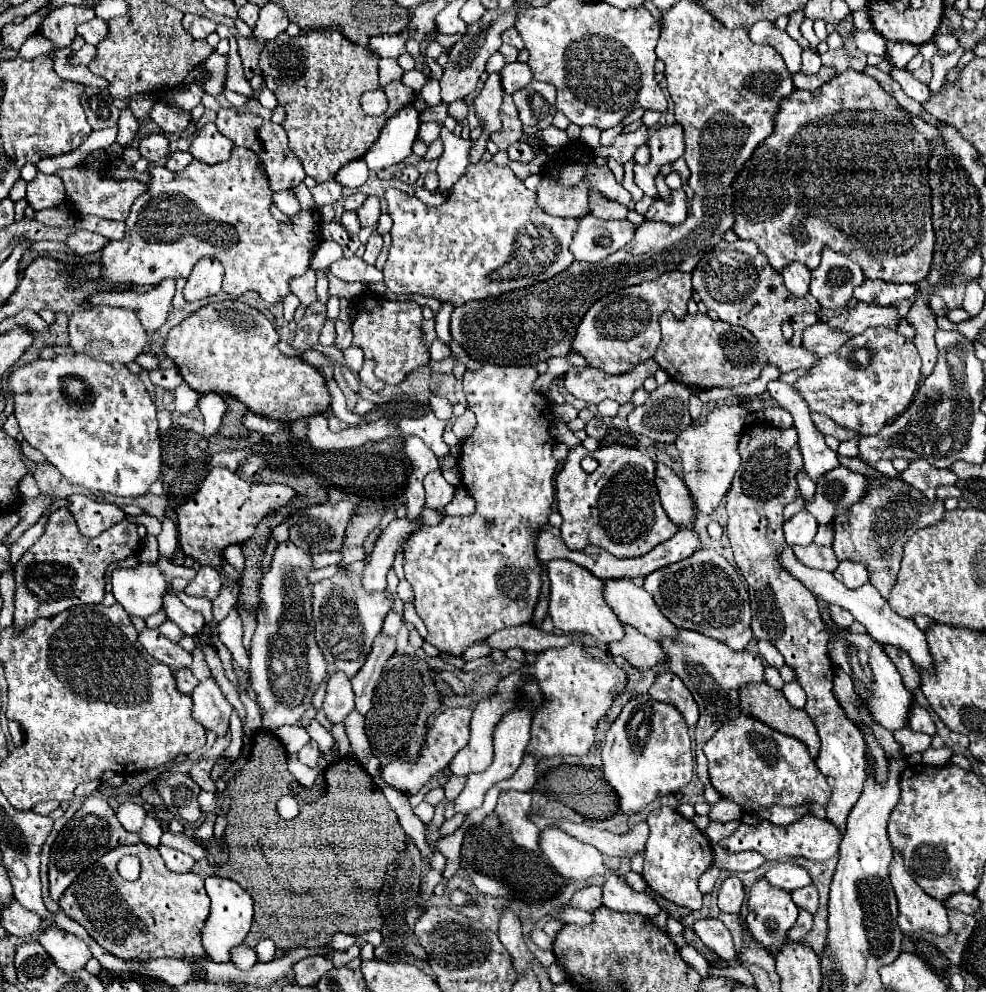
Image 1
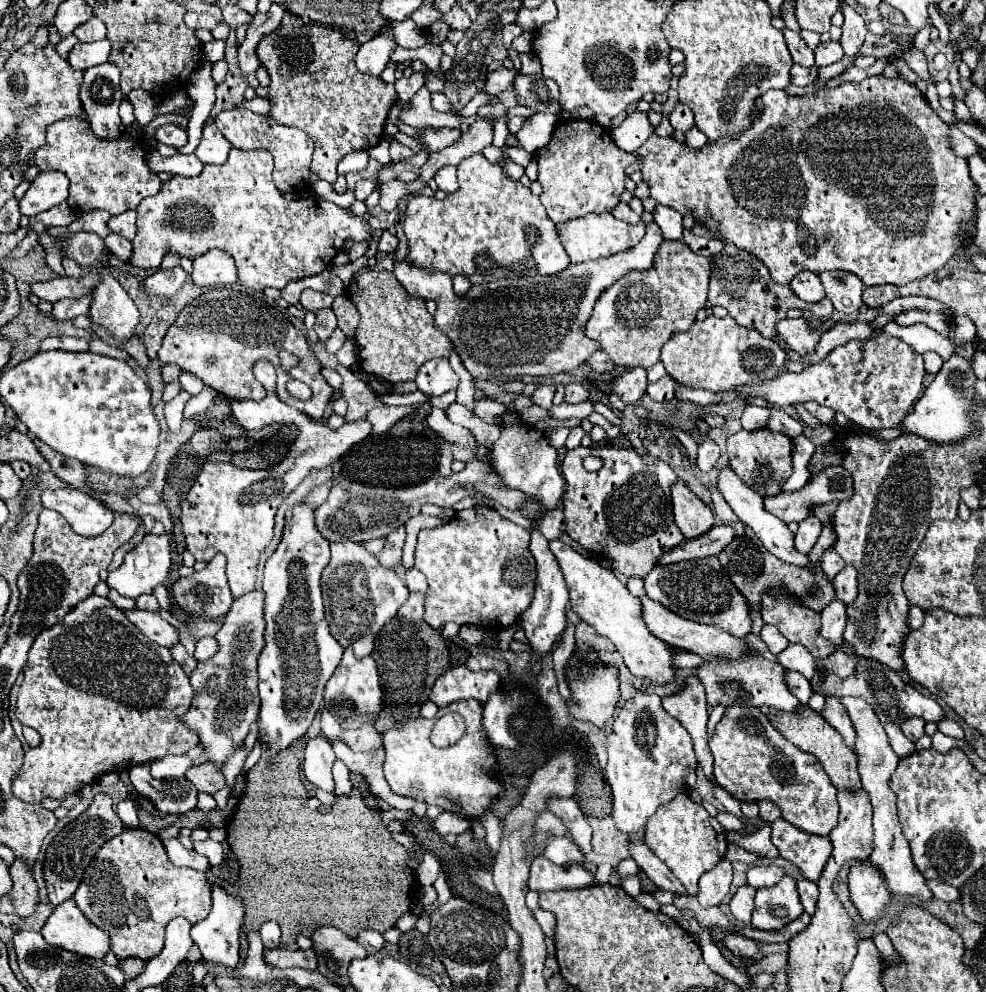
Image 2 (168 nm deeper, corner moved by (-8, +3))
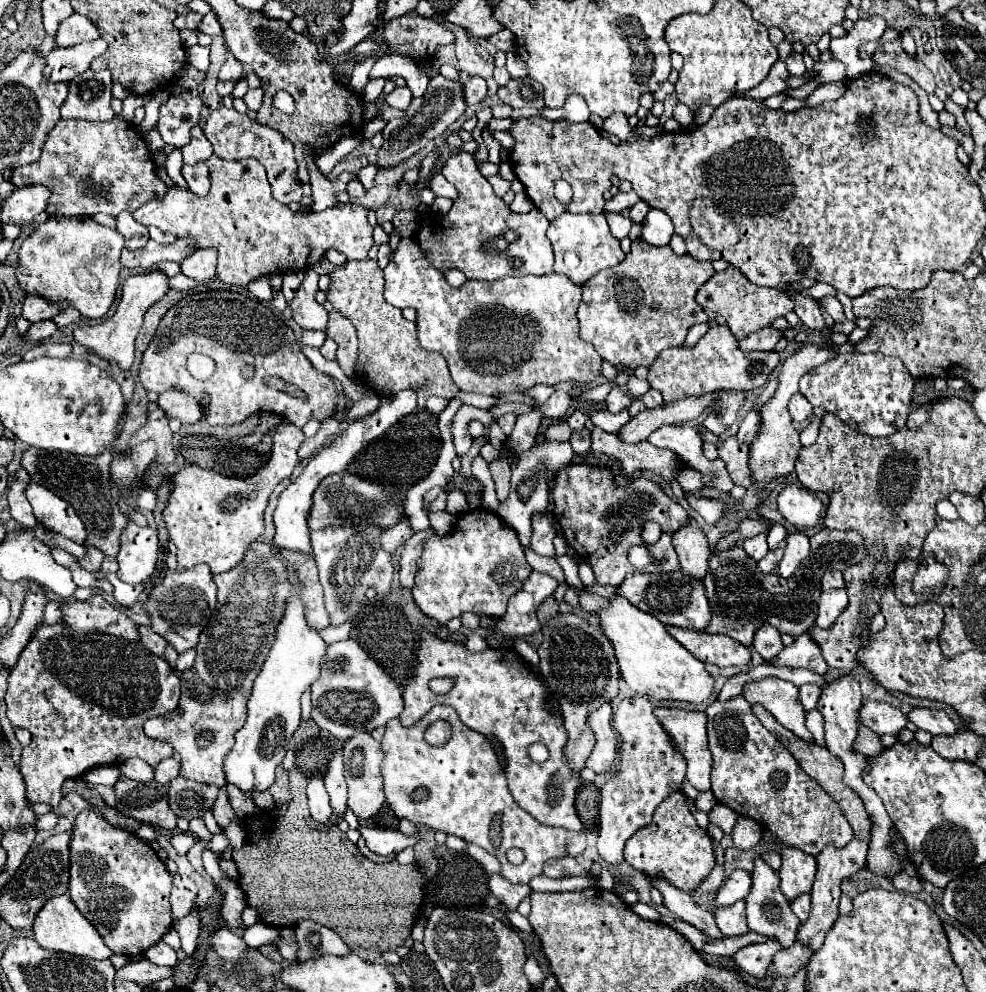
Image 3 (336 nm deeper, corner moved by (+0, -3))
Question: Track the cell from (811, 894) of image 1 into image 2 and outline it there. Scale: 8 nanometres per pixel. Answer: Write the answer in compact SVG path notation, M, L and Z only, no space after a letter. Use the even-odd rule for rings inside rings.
M797 881L797 887L799 887L799 897L801 897L801 905L805 907L805 911L809 915L815 913L817 909L817 897L819 897L819 889L817 889L817 883L813 881Z

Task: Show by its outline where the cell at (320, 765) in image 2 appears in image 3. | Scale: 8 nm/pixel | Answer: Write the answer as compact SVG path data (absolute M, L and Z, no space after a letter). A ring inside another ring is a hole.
M309 777L307 797L309 797L311 817L319 823L327 823L333 815L333 809L329 805L329 795L327 795L327 791L323 787L323 781L319 777Z

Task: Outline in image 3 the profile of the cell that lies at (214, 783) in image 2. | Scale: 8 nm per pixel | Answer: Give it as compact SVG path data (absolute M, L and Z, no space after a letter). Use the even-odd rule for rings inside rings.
M175 777L169 783L169 807L175 811L177 817L203 817L213 807L217 793L217 785L203 785L183 777Z

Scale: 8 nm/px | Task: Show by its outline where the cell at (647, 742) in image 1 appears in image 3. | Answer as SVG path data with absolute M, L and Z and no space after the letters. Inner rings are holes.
M637 697L637 699L623 699L621 705L615 711L615 729L619 733L619 761L617 761L617 773L615 777L611 777L603 789L601 789L601 823L599 823L599 841L597 841L597 849L599 855L611 863L611 865L619 865L623 861L623 847L625 841L641 827L651 823L651 817L655 813L655 809L659 807L659 803L673 791L681 789L681 781L685 779L685 759L683 755L679 755L679 751L673 747L671 737L667 735L667 731L663 731L661 723L657 721L657 717L653 715L653 705L649 699L645 697Z

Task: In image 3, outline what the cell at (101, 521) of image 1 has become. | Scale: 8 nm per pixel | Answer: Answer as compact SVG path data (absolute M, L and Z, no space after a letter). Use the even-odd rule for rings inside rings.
M29 483L25 493L27 493L27 501L33 507L35 517L39 517L39 523L47 531L63 535L75 543L85 541L85 527L71 505L67 505L55 493L47 491L37 483Z

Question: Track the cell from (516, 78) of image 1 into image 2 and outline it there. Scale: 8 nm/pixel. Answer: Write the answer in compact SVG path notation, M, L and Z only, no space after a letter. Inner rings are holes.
M499 67L497 71L489 73L487 83L485 83L485 91L489 95L499 95L501 91L505 91L507 87L511 87L511 81L515 81L515 73L519 73L517 69L507 69L507 67Z

